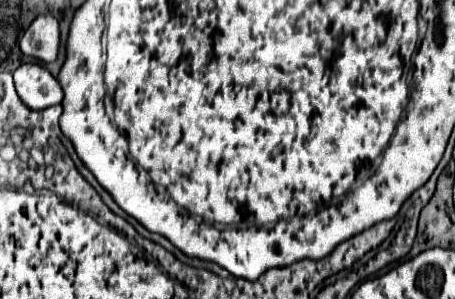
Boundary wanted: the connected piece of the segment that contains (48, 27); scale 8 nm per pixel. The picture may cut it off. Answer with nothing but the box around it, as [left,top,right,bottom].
[19,16,61,64]

